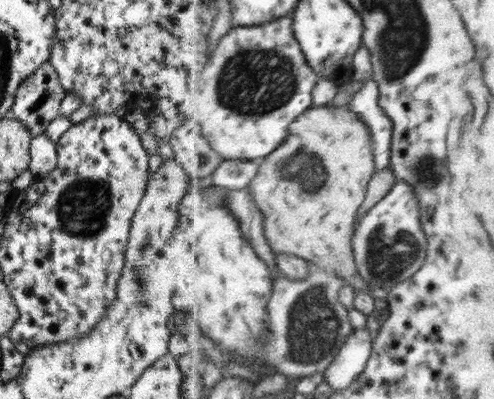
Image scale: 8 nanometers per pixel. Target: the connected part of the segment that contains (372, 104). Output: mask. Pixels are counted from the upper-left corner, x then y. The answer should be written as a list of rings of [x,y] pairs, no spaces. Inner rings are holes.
[[[374,79],[366,81],[364,87],[353,95],[349,106],[368,123],[368,127],[372,130],[373,150],[378,170],[391,166],[394,124],[380,105],[378,82]]]

